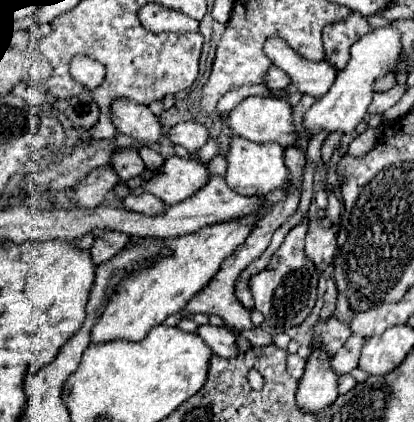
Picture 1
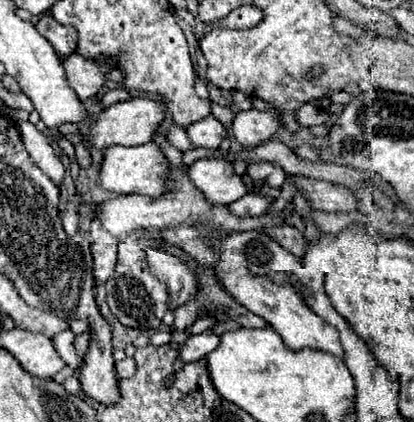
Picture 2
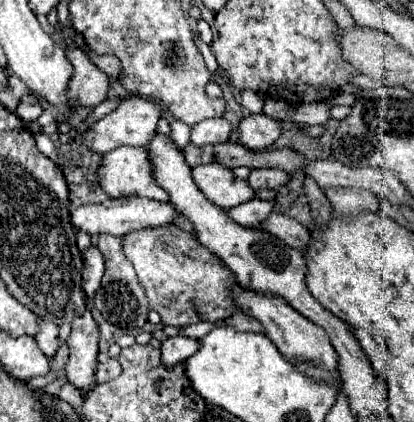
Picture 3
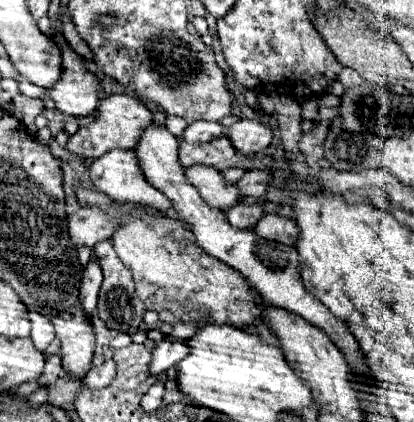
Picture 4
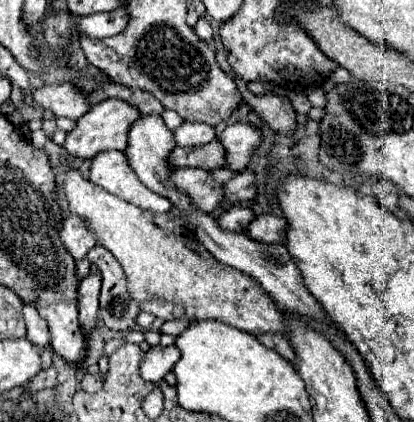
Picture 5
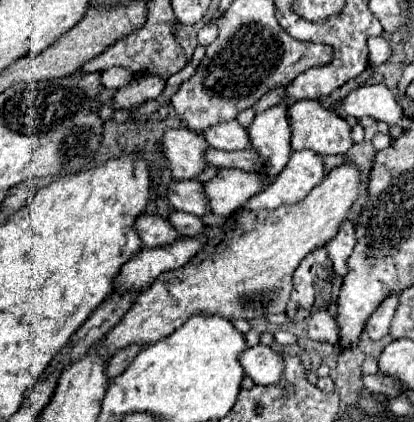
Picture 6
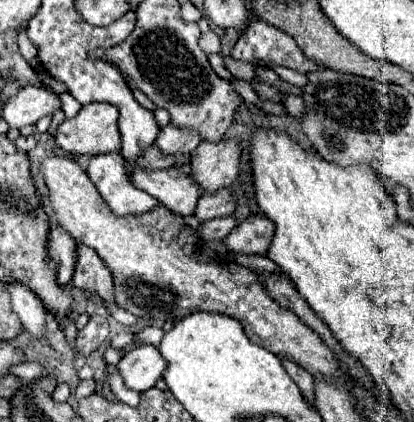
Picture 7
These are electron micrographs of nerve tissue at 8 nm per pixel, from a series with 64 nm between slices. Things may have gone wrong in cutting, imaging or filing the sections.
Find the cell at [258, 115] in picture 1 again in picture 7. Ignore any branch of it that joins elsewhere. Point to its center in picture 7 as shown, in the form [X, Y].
[95, 131]

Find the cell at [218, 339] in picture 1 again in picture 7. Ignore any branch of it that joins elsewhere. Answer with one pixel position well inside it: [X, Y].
[142, 368]

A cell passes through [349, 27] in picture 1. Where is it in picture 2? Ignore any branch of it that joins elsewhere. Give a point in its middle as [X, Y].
[64, 39]

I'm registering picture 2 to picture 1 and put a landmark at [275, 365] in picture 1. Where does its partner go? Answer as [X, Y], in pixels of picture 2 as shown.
[150, 366]

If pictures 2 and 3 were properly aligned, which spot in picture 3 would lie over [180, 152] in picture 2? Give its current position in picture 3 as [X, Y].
[192, 153]

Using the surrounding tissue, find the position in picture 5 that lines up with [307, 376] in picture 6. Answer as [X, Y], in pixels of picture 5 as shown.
[106, 376]

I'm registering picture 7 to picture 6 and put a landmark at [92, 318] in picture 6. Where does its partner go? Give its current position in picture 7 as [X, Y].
[321, 318]

